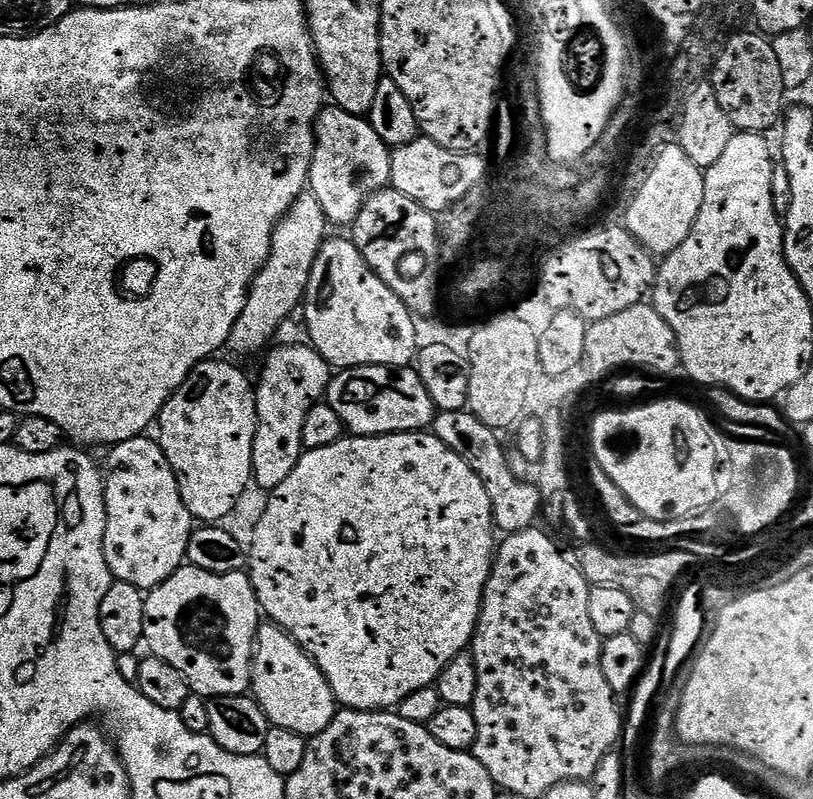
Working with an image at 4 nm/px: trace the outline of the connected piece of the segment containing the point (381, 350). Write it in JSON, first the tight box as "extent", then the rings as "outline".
{"extent":[302,239,418,370],"outline":[[[325,239],[324,245],[318,250],[318,258],[310,270],[310,282],[302,301],[304,324],[308,327],[307,339],[311,347],[322,354],[325,362],[336,370],[361,368],[367,364],[381,364],[387,368],[409,367],[415,361],[418,351],[417,321],[413,312],[404,305],[402,298],[398,298],[398,294],[394,294],[394,290],[390,290],[390,286],[386,286],[386,282],[382,282],[382,278],[378,278],[378,274],[368,265],[366,258],[362,258],[358,246],[351,239],[332,239]]]}

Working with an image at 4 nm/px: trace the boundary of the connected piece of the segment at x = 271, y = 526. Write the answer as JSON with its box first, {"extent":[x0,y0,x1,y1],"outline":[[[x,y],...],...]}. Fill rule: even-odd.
{"extent":[246,430,498,712],"outline":[[[428,430],[422,432],[399,432],[389,436],[353,436],[348,434],[345,435],[343,440],[334,442],[330,446],[307,449],[304,455],[301,456],[298,466],[294,466],[294,470],[290,470],[290,478],[286,478],[286,482],[282,482],[282,486],[271,489],[269,496],[272,497],[269,498],[268,505],[265,506],[264,513],[260,516],[260,521],[255,521],[254,524],[253,542],[246,552],[246,571],[252,579],[252,585],[260,603],[261,613],[271,623],[277,624],[283,632],[290,634],[290,638],[294,638],[294,642],[298,642],[298,646],[302,646],[304,653],[316,663],[318,670],[322,670],[326,682],[332,688],[334,695],[336,695],[337,705],[344,708],[366,710],[367,712],[392,710],[399,705],[400,701],[406,699],[410,694],[414,694],[414,690],[433,687],[436,679],[442,674],[444,667],[472,643],[472,636],[476,633],[476,623],[480,617],[482,594],[484,593],[486,582],[490,578],[494,553],[498,547],[498,532],[492,519],[490,494],[486,494],[486,486],[482,486],[482,478],[478,478],[478,474],[474,474],[474,470],[470,470],[470,466],[466,462],[462,462],[462,458],[458,458],[458,454],[454,454],[454,450],[447,448],[437,436],[432,435],[431,431]]]}

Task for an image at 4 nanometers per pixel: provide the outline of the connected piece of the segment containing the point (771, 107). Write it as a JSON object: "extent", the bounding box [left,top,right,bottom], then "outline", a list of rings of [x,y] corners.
{"extent":[710,31,786,134],"outline":[[[759,31],[733,32],[722,54],[712,68],[710,83],[718,98],[718,106],[726,110],[736,132],[768,134],[781,123],[786,108],[786,89],[782,82],[782,69],[774,52],[773,41]]]}

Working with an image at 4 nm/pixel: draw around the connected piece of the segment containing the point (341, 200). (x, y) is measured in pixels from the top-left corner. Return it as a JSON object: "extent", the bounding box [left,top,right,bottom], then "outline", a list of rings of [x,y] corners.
{"extent":[308,106,392,226],"outline":[[[326,106],[316,119],[316,149],[308,175],[308,188],[310,195],[322,206],[324,217],[329,225],[344,224],[350,226],[358,218],[362,206],[375,192],[381,192],[392,183],[390,174],[390,162],[392,161],[392,149],[378,134],[374,134],[374,126],[363,116],[355,116],[346,110],[335,106]]]}

